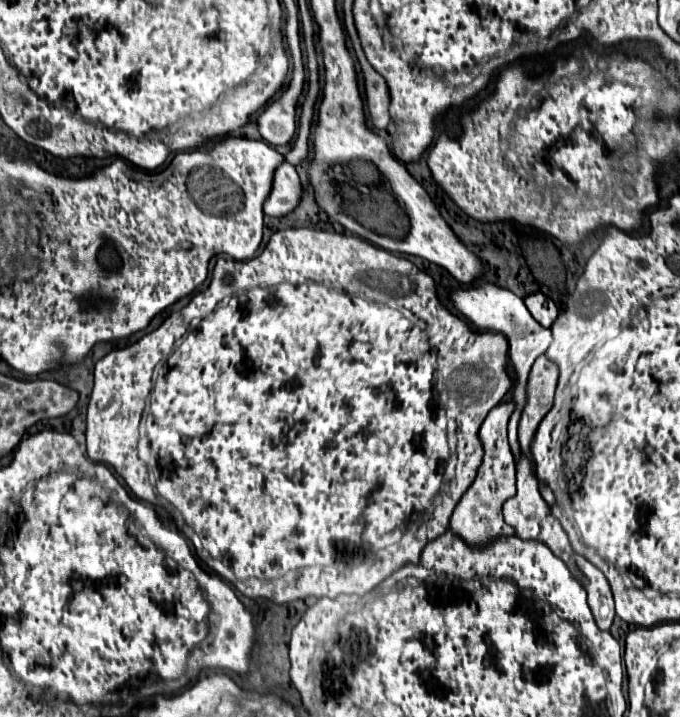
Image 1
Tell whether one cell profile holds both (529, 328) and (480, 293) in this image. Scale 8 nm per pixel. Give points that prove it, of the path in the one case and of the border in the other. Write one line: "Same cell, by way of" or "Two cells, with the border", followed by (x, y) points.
Same cell, by way of (513, 326)

